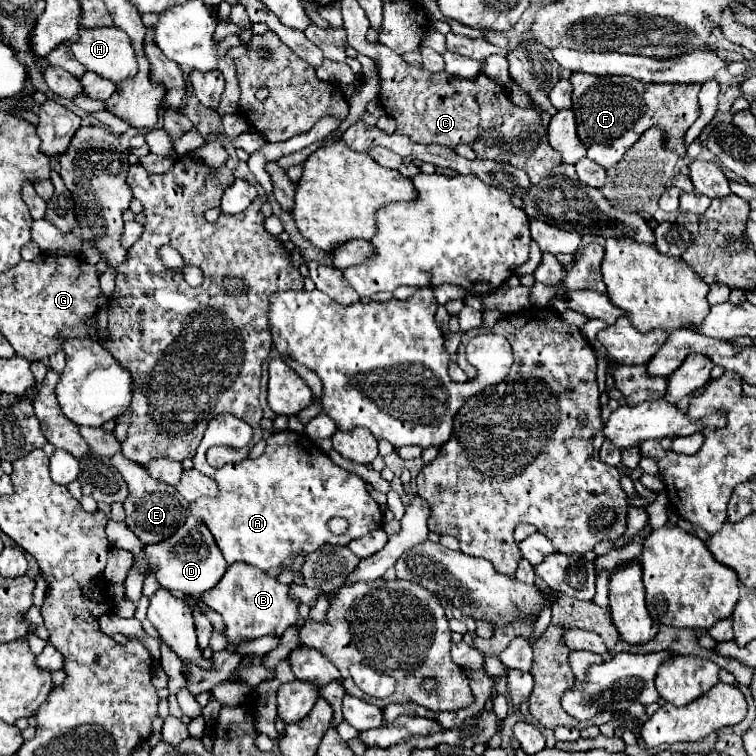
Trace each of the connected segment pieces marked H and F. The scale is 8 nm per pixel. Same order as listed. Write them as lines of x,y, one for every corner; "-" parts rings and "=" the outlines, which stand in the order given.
111,26
111,28
81,28
79,40
69,42
69,48
87,70
97,72
103,78
121,80
121,78
131,78
137,72
137,60
135,60
135,50
131,46
131,40
123,30
119,30
115,26
=
583,72
571,74
573,112
577,116
579,138
587,144
587,158
603,168
617,164
623,154
641,138
647,128
659,128
665,134
665,148
685,156
683,142
689,126
699,118
697,94
701,84
673,82
641,82
625,76
591,76

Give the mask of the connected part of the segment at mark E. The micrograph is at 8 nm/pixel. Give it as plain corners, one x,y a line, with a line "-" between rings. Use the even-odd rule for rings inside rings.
121,452
111,458
111,464
121,472
121,476
129,486
129,498
123,504
127,514
125,524
129,526
129,530
133,530
145,544
157,544
173,536
173,532
181,524
181,518
183,518
181,512
187,510
187,502
179,502
175,488
169,484
159,484
157,480
151,480
151,476
147,476
147,470
143,466
127,460

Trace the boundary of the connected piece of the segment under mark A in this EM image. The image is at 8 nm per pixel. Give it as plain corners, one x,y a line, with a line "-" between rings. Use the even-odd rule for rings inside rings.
217,416
209,422
207,432
205,432
195,456
193,456
193,468
199,470
201,474
205,474
207,478
215,480
219,494
213,496
213,498
203,496
203,498
195,500
191,504
191,514
203,518
207,528
211,528
211,534
215,536
217,544
219,544
219,548
221,548
221,552
223,552
223,556
229,564
247,562
247,564
267,572
267,570
279,568
289,556
307,556
323,544
347,546
351,540
361,538
361,536
383,526
383,510
369,496
365,482
357,474
343,470
337,464
333,464
333,460
325,452
321,452
315,442
307,440
305,434
297,434
297,432
291,432
291,430
273,432
267,438
265,452
255,460
245,458
241,462
229,462
221,468
213,468
205,460
205,452
211,446
219,446
219,444
247,446
249,440
251,440
251,426
249,424
245,424
243,420
239,420
235,416
-
333,516
341,516
351,524
351,528
345,536
335,536
335,534
329,532
327,522

